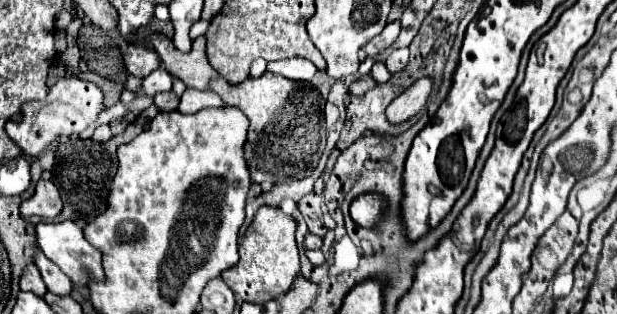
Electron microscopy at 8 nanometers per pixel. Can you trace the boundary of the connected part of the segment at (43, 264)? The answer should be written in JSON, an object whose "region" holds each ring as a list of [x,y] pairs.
{"region":[[[39,247],[33,249],[33,263],[41,271],[47,291],[51,291],[55,295],[69,295],[71,281],[67,281],[67,277],[63,277],[63,271],[57,265],[51,265],[51,261],[47,261],[47,257],[43,257],[43,253],[39,253]]]}

